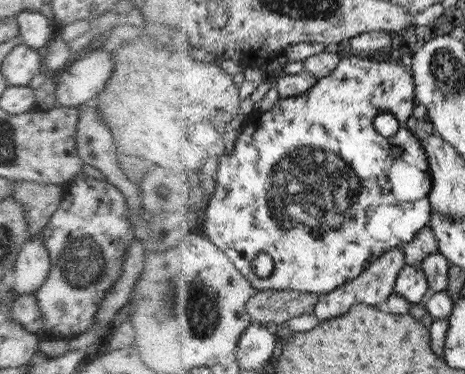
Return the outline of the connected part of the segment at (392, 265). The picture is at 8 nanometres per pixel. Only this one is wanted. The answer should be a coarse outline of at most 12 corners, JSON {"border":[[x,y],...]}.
{"border":[[389,251],[356,280],[322,294],[315,314],[341,317],[357,303],[386,306],[409,265]]}

